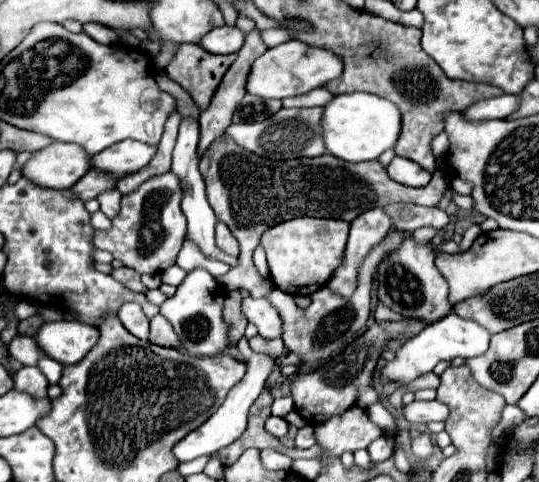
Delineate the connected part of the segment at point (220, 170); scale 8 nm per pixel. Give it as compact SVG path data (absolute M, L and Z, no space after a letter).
M221 136L219 140L215 140L201 156L199 170L207 184L207 198L217 220L225 222L241 244L239 266L231 268L225 276L219 276L215 280L227 292L247 290L253 298L263 298L273 288L267 282L263 282L263 278L259 276L259 272L251 262L251 256L263 232L273 224L299 216L341 218L345 222L351 222L361 210L369 210L373 206L385 206L389 202L435 206L447 188L445 172L441 170L433 174L427 186L409 188L393 182L379 160L371 160L371 162L373 164L365 164L365 162L347 164L331 154L323 154L317 158L267 160L239 148L229 138Z

